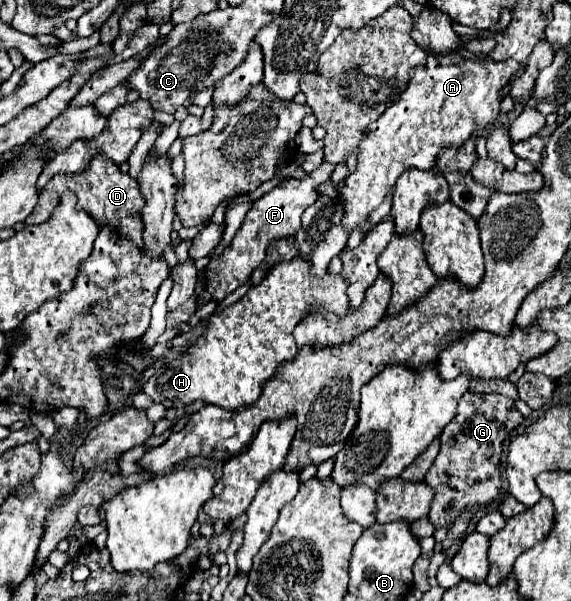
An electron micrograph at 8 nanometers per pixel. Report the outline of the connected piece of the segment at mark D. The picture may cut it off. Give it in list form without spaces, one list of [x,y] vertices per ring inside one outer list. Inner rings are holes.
[[[97,155],[85,173],[67,175],[65,179],[67,187],[77,195],[79,205],[95,219],[99,227],[109,225],[119,235],[128,237],[137,247],[144,247],[144,225],[140,213],[145,201],[139,191],[139,183],[135,179],[131,179],[127,173],[121,173],[119,167],[103,155]]]

